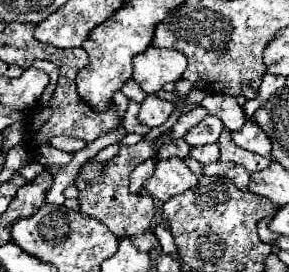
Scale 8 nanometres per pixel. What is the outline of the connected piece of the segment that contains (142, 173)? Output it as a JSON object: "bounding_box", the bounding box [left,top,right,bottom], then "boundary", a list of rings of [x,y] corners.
{"bounding_box":[131,158,155,194],"boundary":[[[149,158],[145,162],[141,162],[133,172],[131,172],[131,192],[139,194],[143,190],[143,184],[149,176],[153,176],[155,170],[155,158]]]}

